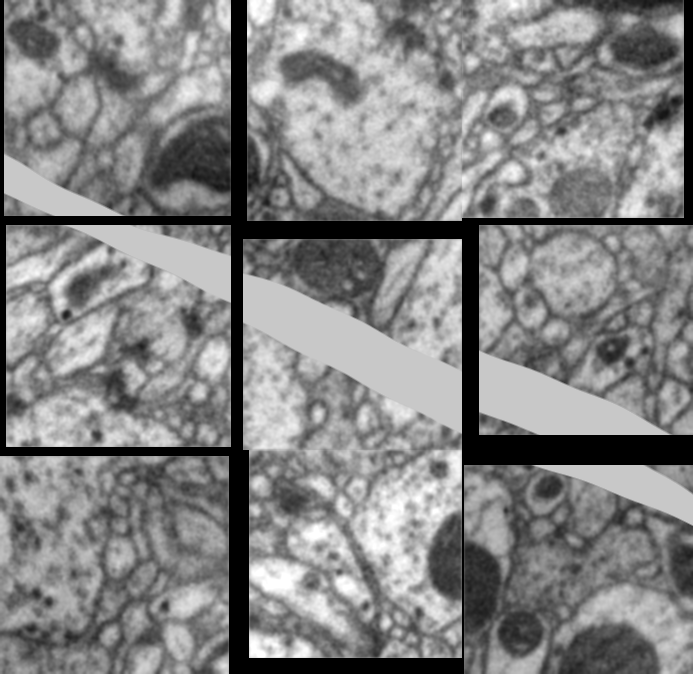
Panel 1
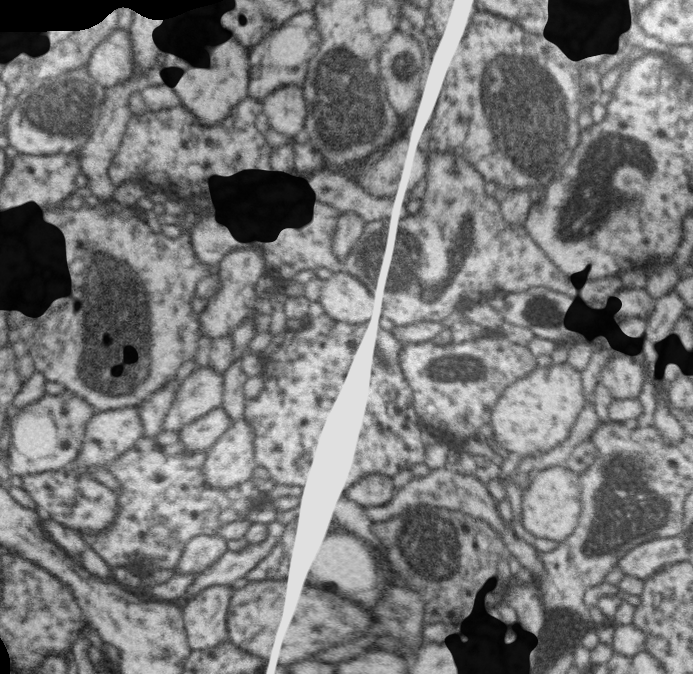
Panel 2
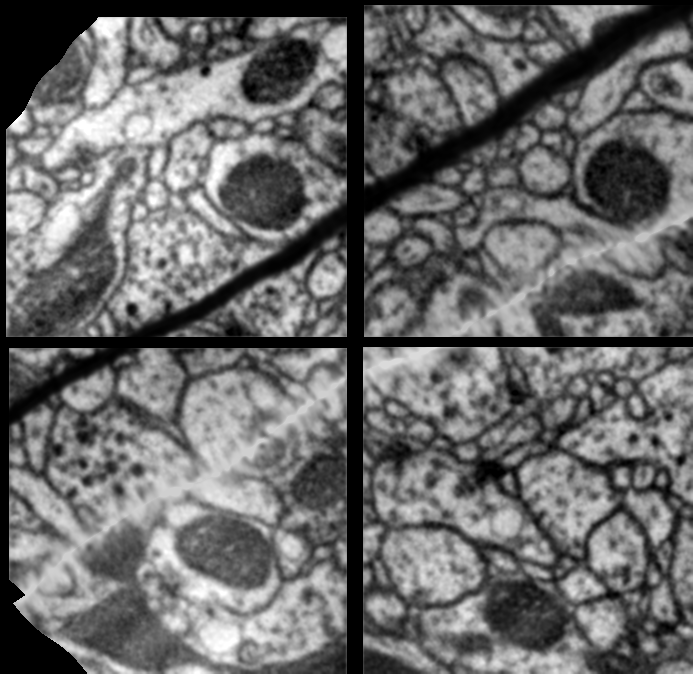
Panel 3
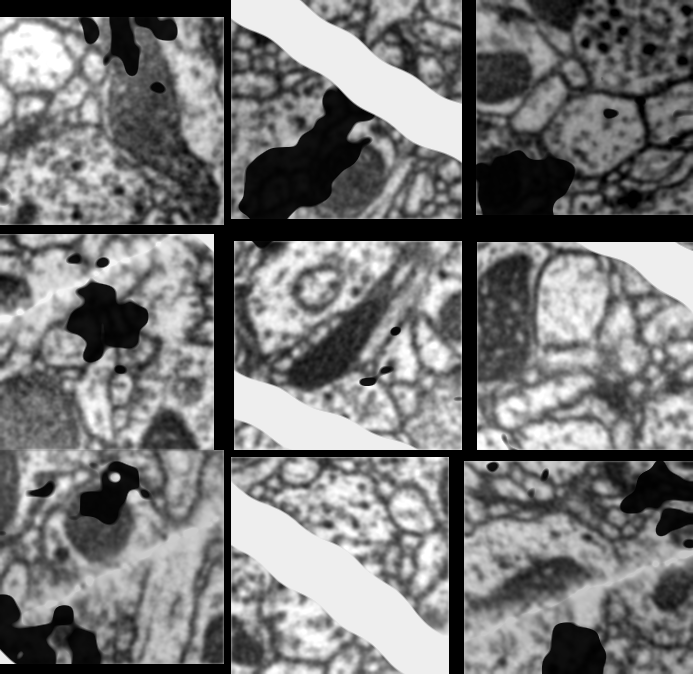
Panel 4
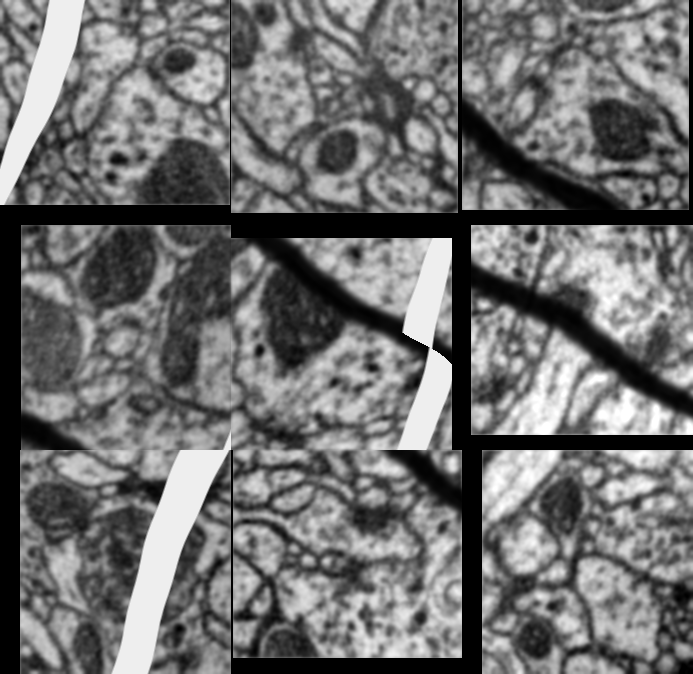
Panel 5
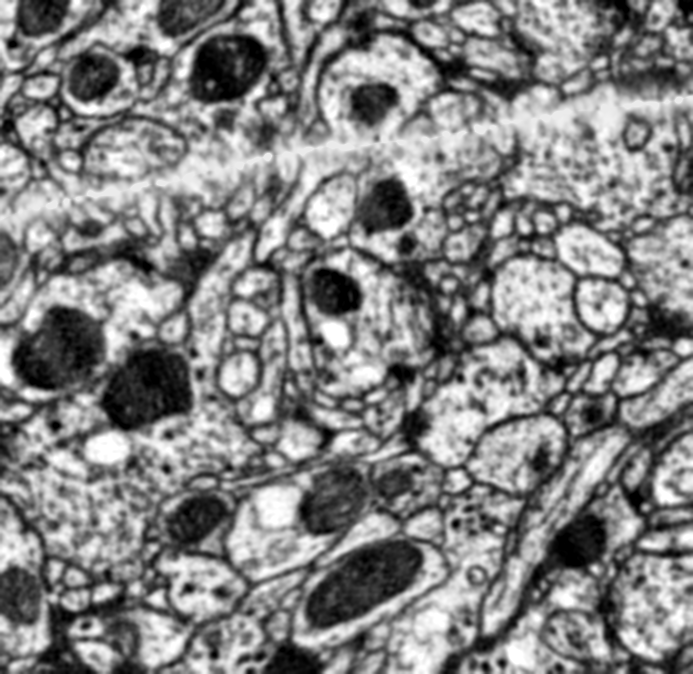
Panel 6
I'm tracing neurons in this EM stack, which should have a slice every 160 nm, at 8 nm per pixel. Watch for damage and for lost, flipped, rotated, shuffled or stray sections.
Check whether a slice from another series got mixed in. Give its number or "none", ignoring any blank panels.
1

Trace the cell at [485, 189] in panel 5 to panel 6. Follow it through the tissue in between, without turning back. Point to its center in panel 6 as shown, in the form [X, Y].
[238, 373]

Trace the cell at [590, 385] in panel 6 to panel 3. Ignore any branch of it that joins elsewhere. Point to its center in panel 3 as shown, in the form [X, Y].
[579, 584]

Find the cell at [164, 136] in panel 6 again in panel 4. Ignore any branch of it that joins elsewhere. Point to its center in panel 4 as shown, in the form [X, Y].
[264, 84]

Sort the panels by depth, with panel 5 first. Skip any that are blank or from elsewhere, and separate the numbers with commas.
5, 2, 4, 3, 6

